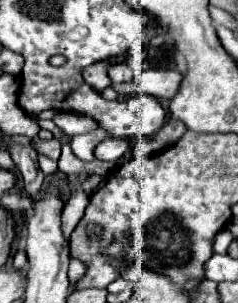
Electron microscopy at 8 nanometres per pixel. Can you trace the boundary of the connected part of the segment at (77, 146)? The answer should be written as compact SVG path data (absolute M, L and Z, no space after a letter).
M101 129L93 131L93 133L85 133L81 137L73 137L71 139L71 149L73 153L83 159L83 161L91 161L93 159L93 149L99 141L103 141L107 137L107 133L101 133Z

